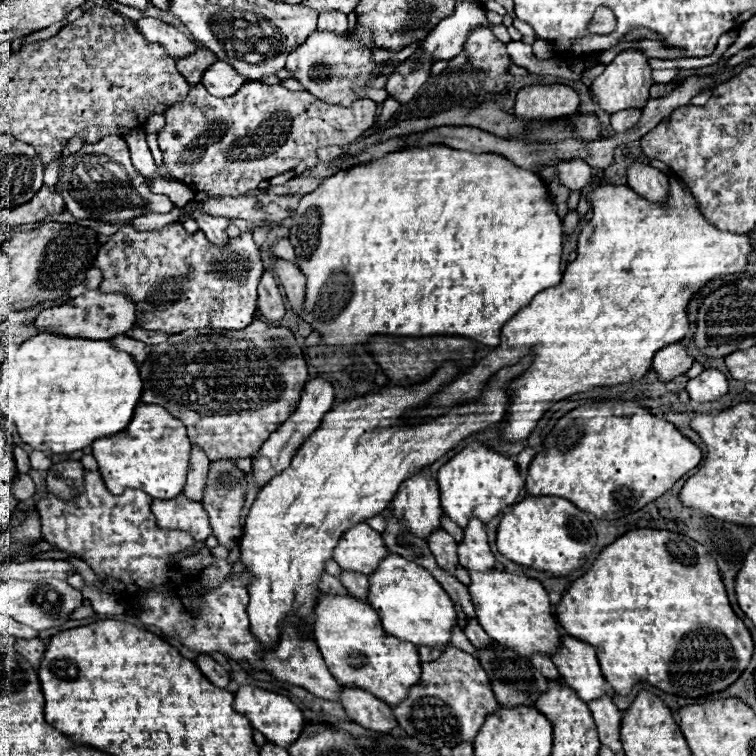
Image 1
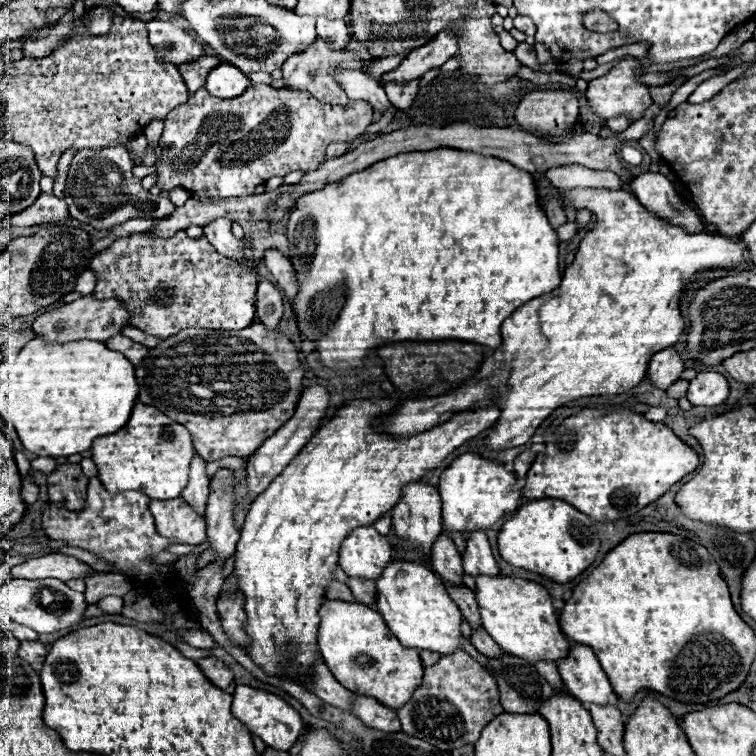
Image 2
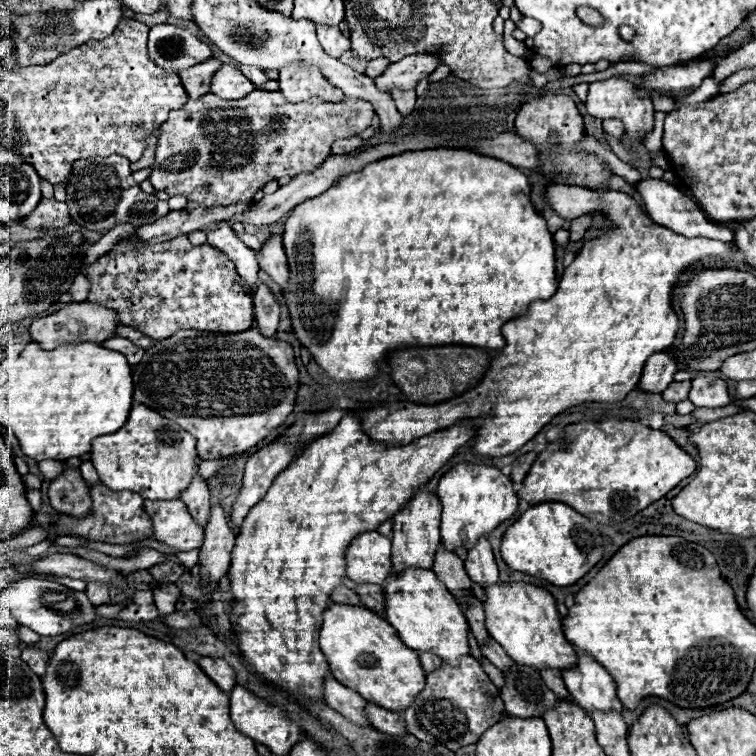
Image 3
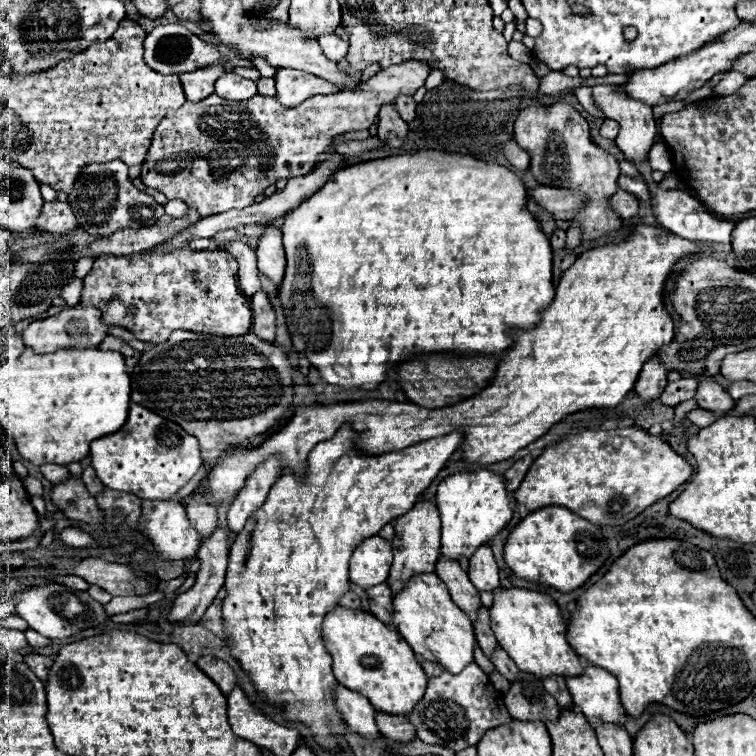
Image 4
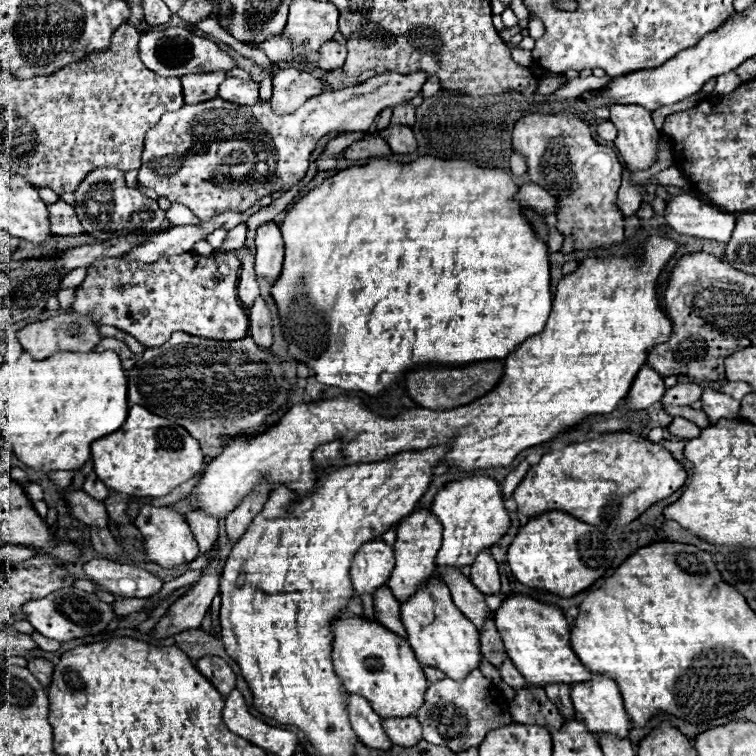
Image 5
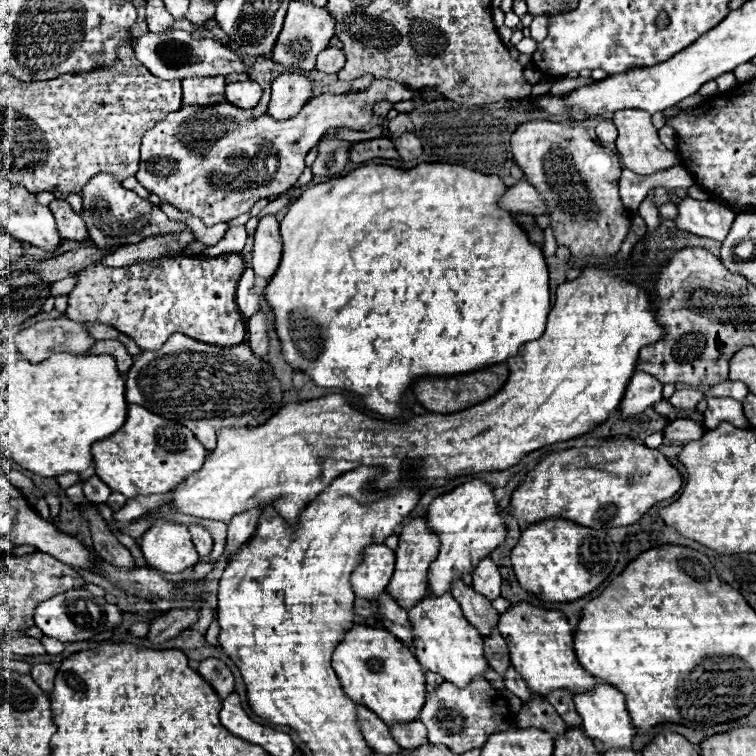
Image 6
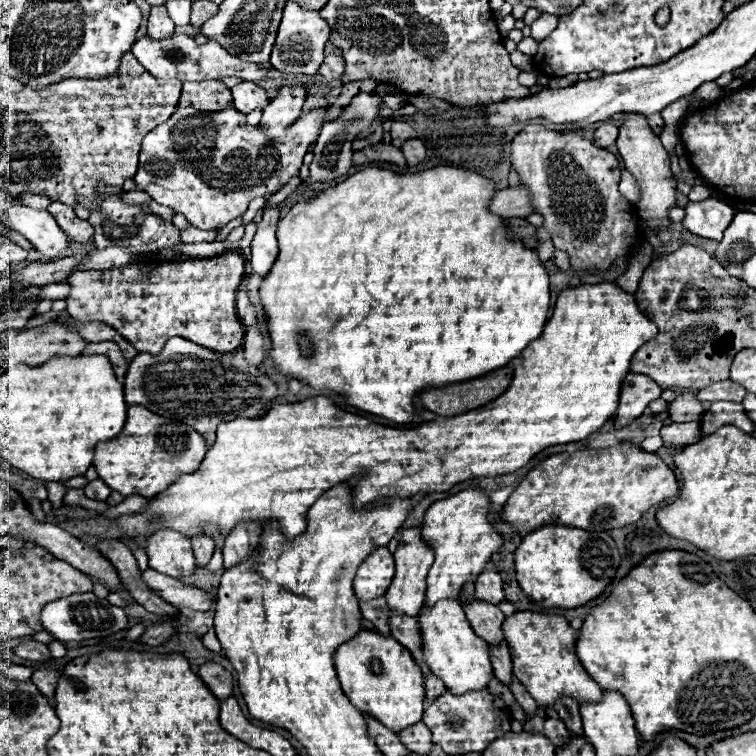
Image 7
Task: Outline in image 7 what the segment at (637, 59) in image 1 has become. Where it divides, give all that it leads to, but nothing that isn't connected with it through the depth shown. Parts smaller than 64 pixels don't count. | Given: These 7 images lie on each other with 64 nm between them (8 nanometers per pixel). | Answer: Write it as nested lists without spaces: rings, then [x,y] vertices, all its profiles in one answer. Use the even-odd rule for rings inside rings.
[[[624,114],[620,136],[616,140],[620,156],[626,164],[626,170],[630,170],[636,178],[636,184],[640,188],[640,200],[636,204],[638,216],[646,220],[648,226],[654,226],[656,230],[668,228],[672,222],[668,218],[668,210],[676,208],[676,180],[672,178],[670,170],[670,156],[660,144],[660,138],[652,134],[650,126],[646,124],[646,116],[642,114]]]

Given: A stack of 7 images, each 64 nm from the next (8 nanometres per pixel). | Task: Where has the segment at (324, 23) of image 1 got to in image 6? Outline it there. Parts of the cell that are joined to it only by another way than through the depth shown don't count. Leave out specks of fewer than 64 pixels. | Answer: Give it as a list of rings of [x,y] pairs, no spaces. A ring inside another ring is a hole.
[[[326,48],[324,52],[320,52],[316,70],[324,72],[324,74],[338,74],[342,68],[344,68],[344,52],[342,50]]]

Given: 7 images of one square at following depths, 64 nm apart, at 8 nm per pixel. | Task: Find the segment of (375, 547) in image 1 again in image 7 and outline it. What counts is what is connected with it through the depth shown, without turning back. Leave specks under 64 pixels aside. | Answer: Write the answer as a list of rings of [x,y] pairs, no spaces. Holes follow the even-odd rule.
[[[388,548],[374,550],[358,568],[354,590],[360,602],[368,602],[386,594],[394,578],[394,558]]]

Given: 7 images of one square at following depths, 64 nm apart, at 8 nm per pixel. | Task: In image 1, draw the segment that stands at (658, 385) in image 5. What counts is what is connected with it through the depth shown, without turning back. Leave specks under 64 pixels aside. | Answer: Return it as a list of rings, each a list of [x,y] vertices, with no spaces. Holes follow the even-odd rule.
[[[676,342],[676,344],[666,346],[660,352],[656,352],[652,370],[658,374],[660,382],[670,382],[672,378],[684,374],[692,366],[692,362],[694,362],[694,358],[688,356],[686,348]]]

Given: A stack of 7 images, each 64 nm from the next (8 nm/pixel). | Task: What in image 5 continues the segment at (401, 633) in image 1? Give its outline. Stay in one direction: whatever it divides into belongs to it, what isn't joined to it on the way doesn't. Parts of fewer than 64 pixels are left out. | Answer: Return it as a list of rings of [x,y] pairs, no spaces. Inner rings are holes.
[[[430,578],[426,580],[420,590],[408,600],[408,602],[402,602],[402,622],[404,622],[404,628],[408,632],[408,644],[412,646],[418,662],[422,666],[432,666],[432,668],[438,668],[440,672],[444,672],[448,678],[452,680],[458,680],[462,682],[468,672],[476,670],[480,666],[480,632],[478,628],[454,606],[452,602],[452,596],[450,596],[450,590],[446,588],[444,582],[436,580],[436,578]]]

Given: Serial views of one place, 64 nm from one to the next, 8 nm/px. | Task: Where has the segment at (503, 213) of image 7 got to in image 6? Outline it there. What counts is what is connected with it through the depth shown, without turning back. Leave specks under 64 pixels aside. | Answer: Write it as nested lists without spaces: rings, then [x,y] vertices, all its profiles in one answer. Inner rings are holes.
[[[520,180],[514,186],[510,186],[504,192],[504,196],[498,200],[498,206],[502,210],[508,210],[510,214],[538,216],[546,212],[546,204],[540,200],[540,194],[526,180]]]

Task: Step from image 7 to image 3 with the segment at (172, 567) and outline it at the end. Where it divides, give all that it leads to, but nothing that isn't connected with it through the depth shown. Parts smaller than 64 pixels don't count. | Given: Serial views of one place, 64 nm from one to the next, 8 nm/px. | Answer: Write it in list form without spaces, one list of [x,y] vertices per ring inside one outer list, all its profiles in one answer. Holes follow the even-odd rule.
[[[146,500],[144,510],[152,520],[154,538],[176,552],[190,552],[202,546],[204,528],[200,528],[182,500]]]

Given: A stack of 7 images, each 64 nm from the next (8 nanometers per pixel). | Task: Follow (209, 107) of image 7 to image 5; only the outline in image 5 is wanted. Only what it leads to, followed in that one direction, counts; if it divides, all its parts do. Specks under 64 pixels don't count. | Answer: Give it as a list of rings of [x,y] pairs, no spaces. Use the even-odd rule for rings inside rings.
[[[210,72],[210,74],[188,74],[182,80],[184,90],[184,104],[198,104],[218,96],[218,86],[226,78],[224,72]]]

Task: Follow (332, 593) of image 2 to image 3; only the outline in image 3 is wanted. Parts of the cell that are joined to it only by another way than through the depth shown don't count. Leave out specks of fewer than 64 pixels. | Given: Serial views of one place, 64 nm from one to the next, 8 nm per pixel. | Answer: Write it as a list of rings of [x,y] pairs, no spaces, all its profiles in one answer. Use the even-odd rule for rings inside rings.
[[[340,586],[332,594],[332,602],[340,602],[340,604],[360,604],[360,598],[358,598],[358,594],[354,590],[350,590],[346,586]]]

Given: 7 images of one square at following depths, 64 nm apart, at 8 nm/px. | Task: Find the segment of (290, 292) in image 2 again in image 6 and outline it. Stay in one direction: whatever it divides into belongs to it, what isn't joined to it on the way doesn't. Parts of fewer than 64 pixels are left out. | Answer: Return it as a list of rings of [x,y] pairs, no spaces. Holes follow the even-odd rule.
[[[266,215],[254,234],[254,250],[252,250],[252,268],[258,276],[270,280],[276,272],[282,256],[279,222],[275,215]]]

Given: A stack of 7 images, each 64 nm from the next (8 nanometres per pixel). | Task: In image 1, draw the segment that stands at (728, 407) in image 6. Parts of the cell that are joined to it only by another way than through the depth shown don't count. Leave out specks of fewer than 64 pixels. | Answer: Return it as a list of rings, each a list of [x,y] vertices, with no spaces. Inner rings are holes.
[[[704,370],[700,376],[688,380],[686,392],[694,402],[716,402],[728,392],[728,380],[718,370]]]

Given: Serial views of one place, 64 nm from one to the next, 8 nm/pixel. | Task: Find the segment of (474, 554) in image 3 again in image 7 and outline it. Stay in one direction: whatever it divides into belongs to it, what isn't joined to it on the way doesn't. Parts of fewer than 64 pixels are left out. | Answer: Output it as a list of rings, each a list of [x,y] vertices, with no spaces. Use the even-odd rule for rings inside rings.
[[[488,564],[486,570],[476,580],[476,600],[484,600],[484,602],[490,602],[494,606],[498,606],[500,602],[504,602],[502,578],[492,568],[492,564]]]

